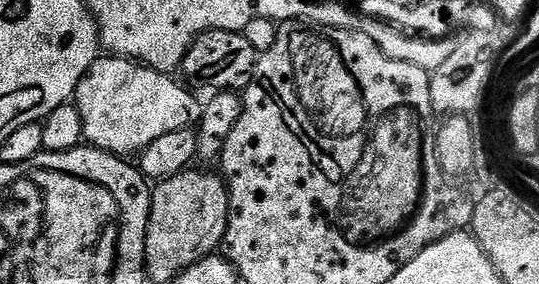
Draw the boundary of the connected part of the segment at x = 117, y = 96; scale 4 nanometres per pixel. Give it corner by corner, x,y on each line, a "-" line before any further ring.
97,57
90,72
82,76
74,95
78,116
82,116
84,142
108,154
136,156
169,132
186,130
199,123
201,99
196,99
187,85
174,79
172,74
159,74
131,58

